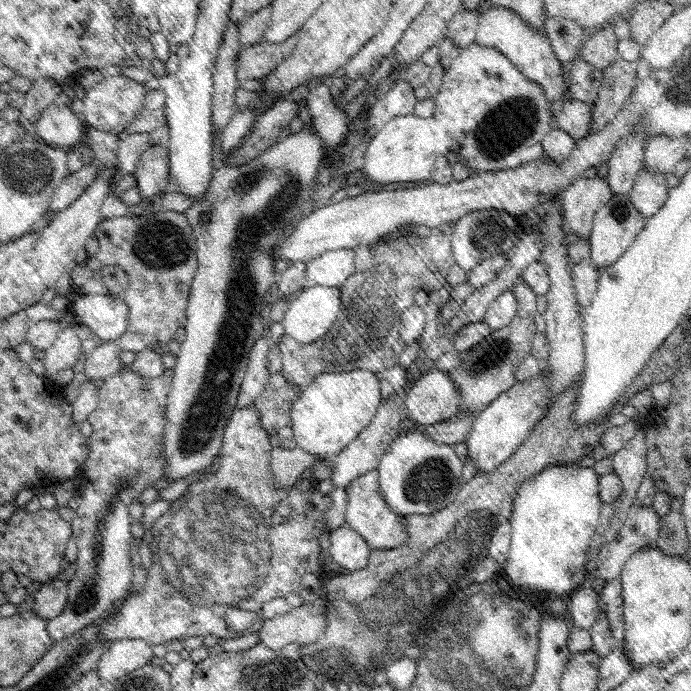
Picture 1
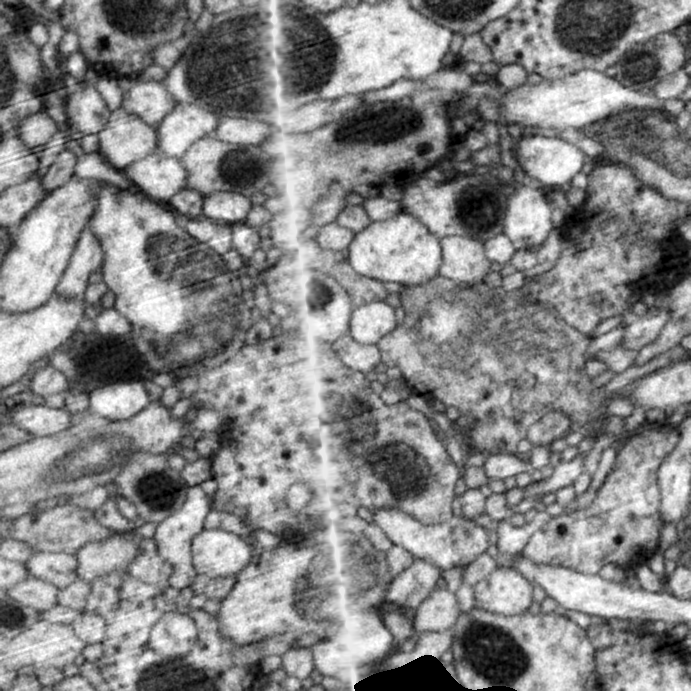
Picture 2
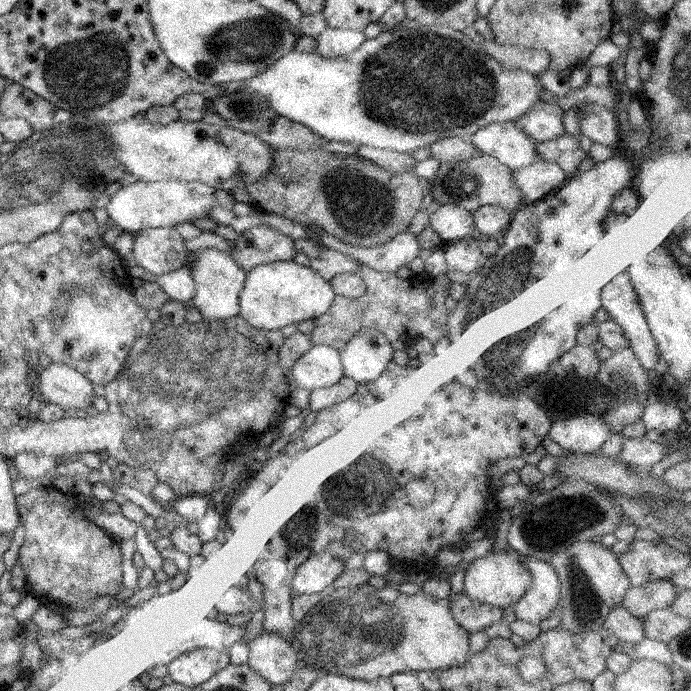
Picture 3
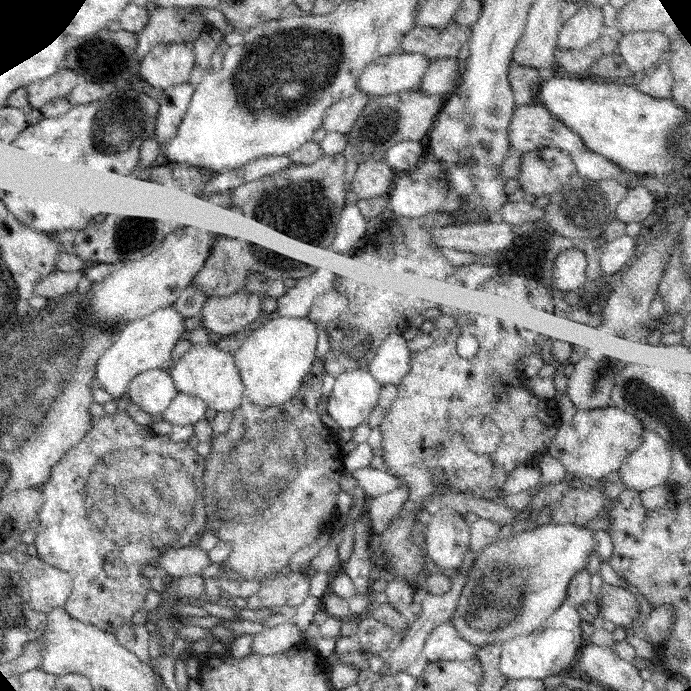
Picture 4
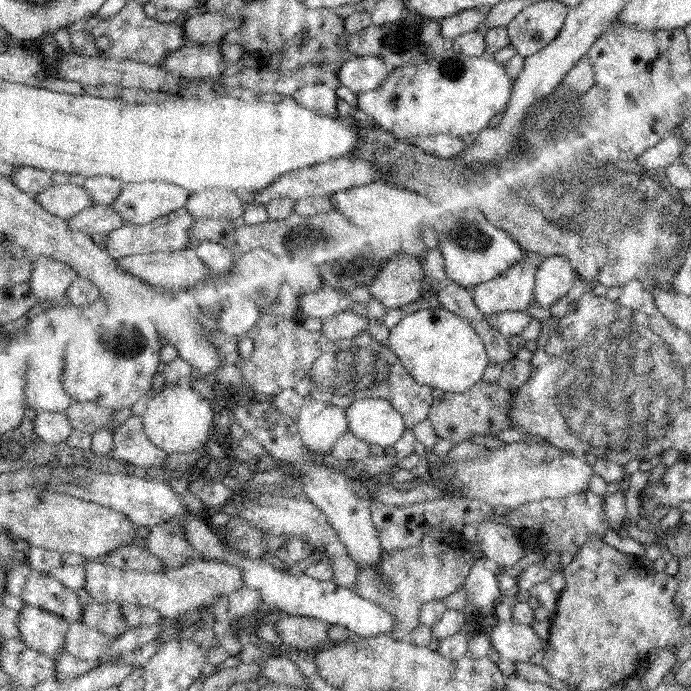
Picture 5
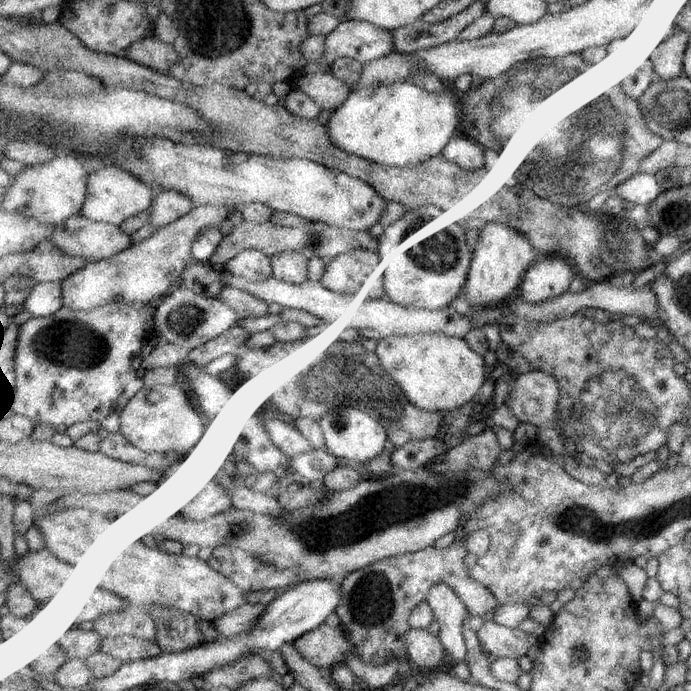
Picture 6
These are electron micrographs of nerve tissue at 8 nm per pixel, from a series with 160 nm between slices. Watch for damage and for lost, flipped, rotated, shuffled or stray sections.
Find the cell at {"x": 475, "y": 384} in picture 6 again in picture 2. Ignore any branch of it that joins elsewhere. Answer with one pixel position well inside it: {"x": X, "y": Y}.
{"x": 402, "y": 249}

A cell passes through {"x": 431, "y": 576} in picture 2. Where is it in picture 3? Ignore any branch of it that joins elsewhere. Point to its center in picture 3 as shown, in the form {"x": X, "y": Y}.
{"x": 354, "y": 493}

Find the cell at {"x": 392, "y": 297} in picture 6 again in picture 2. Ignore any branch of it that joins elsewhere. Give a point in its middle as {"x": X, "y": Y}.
{"x": 553, "y": 162}

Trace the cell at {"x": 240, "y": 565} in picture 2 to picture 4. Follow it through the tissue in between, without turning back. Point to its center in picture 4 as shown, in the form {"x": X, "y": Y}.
{"x": 593, "y": 444}

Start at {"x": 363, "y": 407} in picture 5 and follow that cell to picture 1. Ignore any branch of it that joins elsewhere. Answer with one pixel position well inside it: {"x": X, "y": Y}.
{"x": 308, "y": 317}

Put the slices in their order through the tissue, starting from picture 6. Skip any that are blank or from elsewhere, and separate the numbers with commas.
6, 1, 5, 4, 3, 2

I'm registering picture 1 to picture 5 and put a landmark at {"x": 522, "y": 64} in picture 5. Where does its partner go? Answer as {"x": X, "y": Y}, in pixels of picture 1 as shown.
{"x": 545, "y": 639}

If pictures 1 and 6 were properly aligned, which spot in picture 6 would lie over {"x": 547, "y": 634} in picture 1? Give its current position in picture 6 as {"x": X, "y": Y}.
{"x": 507, "y": 59}

